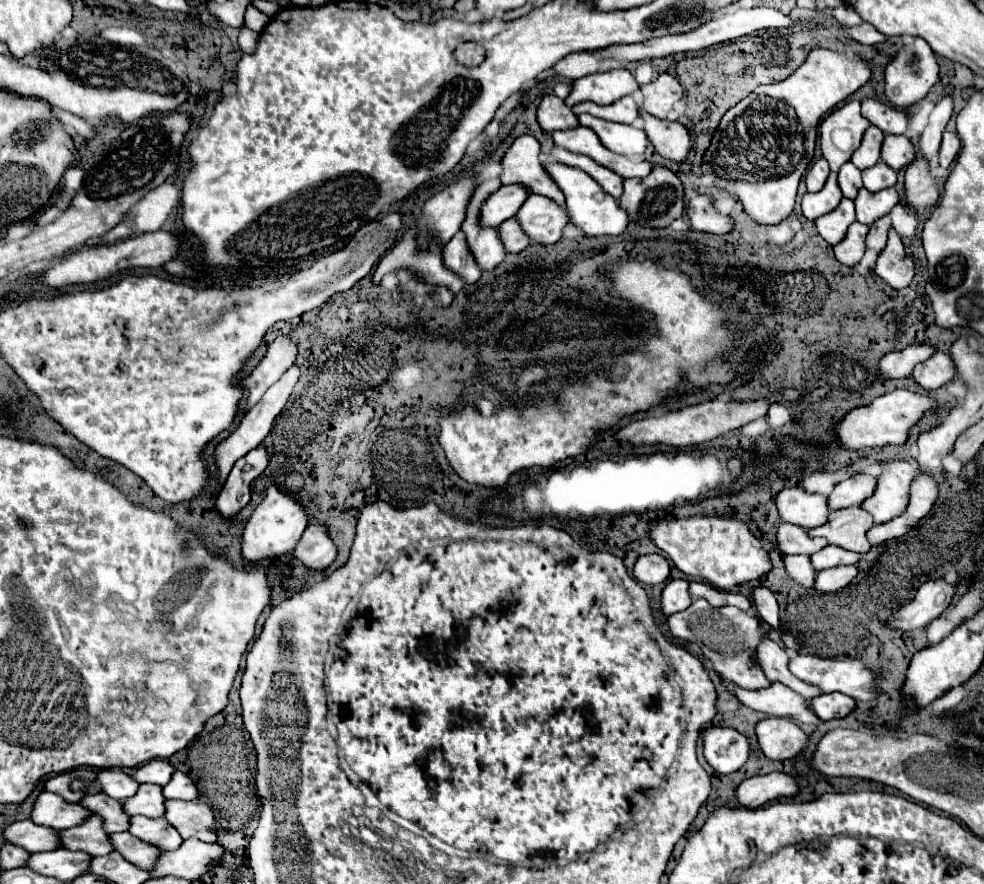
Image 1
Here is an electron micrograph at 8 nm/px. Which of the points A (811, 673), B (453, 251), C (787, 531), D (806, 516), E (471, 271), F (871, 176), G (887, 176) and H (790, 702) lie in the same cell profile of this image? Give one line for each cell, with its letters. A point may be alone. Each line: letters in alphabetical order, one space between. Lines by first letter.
A
B E
C
D
F G
H

